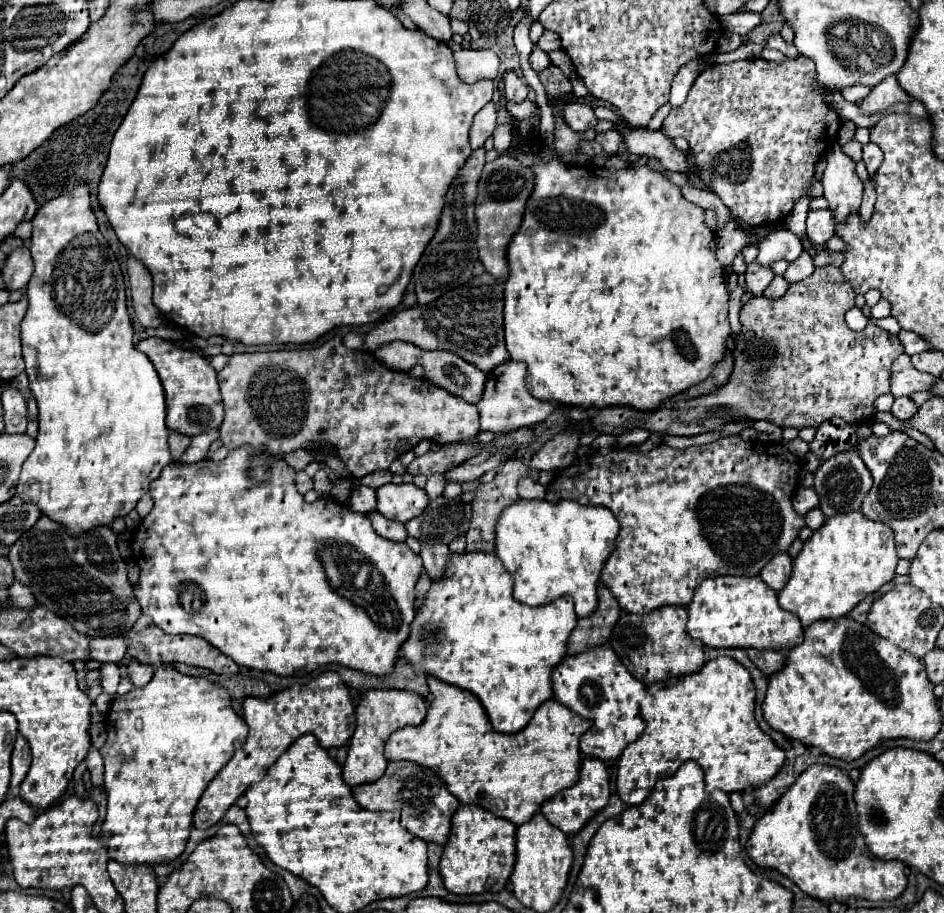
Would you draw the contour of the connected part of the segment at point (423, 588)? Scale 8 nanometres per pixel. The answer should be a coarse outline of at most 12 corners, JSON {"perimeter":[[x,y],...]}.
{"perimeter":[[421,570],[417,580],[417,608],[421,606],[421,600],[425,592],[429,590],[427,572]]}

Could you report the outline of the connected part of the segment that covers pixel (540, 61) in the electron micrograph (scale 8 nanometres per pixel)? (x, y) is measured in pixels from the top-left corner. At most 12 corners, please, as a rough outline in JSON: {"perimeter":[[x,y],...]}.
{"perimeter":[[533,48],[529,62],[535,72],[547,68],[549,56],[539,48]]}

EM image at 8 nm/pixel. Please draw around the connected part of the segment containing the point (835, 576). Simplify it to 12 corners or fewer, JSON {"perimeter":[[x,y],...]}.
{"perimeter":[[837,514],[803,542],[779,604],[803,626],[893,580],[893,532]]}

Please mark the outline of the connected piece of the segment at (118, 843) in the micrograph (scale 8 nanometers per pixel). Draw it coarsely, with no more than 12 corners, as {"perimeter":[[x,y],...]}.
{"perimeter":[[165,664],[107,712],[111,860],[161,864],[247,738]]}

